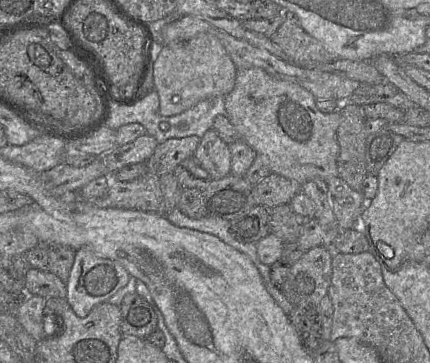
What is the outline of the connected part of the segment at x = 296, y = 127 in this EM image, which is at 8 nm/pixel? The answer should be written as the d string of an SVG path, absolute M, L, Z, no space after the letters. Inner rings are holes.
M261 68L237 70L234 88L225 96L225 109L241 139L255 150L271 173L293 180L299 185L314 178L321 178L326 182L329 178L338 176L337 159L340 147L337 129L341 116L338 110L331 113L321 112L316 106L314 95L303 87L275 79Z

